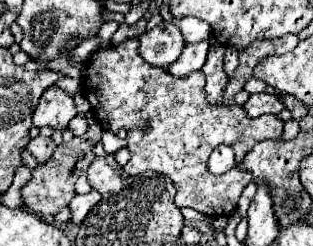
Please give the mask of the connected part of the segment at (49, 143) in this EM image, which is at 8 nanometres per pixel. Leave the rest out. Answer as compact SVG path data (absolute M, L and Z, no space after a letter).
M39 135L39 137L35 137L35 139L29 141L27 149L29 149L31 155L37 159L37 163L45 163L45 161L51 157L53 149L55 149L55 141L53 141L51 137L41 137L41 135Z

